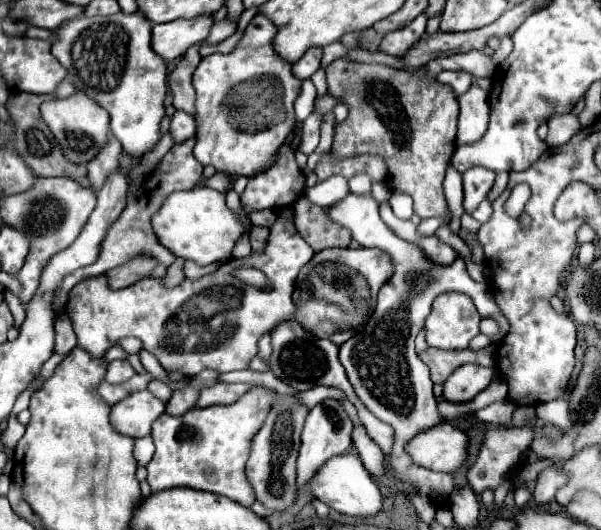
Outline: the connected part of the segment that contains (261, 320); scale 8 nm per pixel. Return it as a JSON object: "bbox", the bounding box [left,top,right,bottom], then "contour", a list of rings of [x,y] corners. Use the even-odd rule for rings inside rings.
{"bbox":[67,216,315,378],"contour":[[[279,216],[269,230],[265,250],[253,252],[247,258],[235,258],[199,280],[185,278],[173,288],[165,286],[163,278],[147,276],[127,288],[111,290],[105,274],[75,284],[69,292],[67,314],[75,328],[77,346],[93,358],[101,358],[119,338],[135,336],[143,342],[143,350],[151,352],[167,372],[181,372],[187,378],[205,368],[217,372],[249,368],[251,358],[257,354],[259,338],[281,320],[295,318],[291,302],[295,278],[301,266],[315,254],[289,218]],[[239,266],[259,268],[267,276],[269,288],[255,288],[233,278],[229,272]],[[185,288],[191,290],[185,292]]]}

